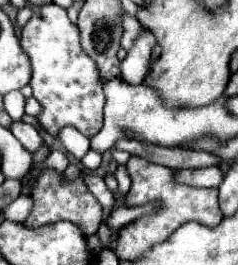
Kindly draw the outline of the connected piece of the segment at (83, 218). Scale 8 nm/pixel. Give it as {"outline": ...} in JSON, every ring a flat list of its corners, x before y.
{"outline":[[42,170,40,176,36,178,36,184,30,192,30,198,34,200,34,208,30,216,26,218,24,226,34,228,34,226,44,226,48,222,58,222,58,220,70,220,74,222,86,236,96,234,100,224,104,222,104,208,98,204,98,200,90,194,90,190,84,184,84,172,80,172,78,178,66,180,62,172,56,170]]}

